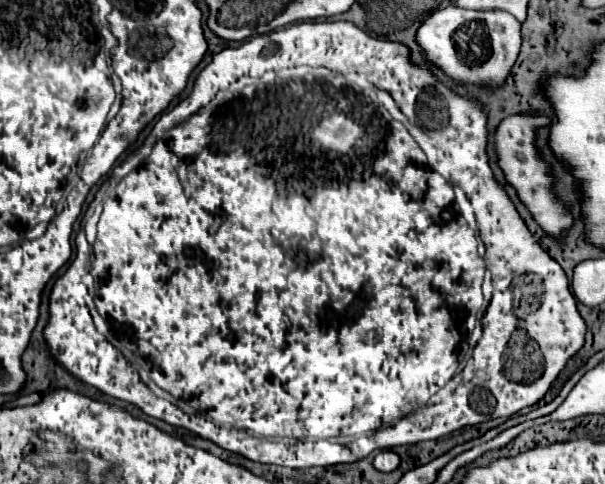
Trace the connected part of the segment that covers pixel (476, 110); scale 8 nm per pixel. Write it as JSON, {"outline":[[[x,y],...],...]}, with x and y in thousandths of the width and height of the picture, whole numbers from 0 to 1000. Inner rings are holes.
{"outline":[[[507,41],[507,43],[499,43],[499,45],[491,45],[491,48],[486,48],[486,50],[483,50],[483,52],[479,52],[479,54],[476,54],[476,56],[473,56],[473,58],[464,58],[464,60],[461,60],[461,62],[456,62],[456,64],[453,64],[453,66],[450,66],[450,68],[446,68],[446,70],[436,70],[436,74],[421,74],[421,76],[417,76],[417,79],[415,79],[415,81],[413,81],[413,87],[407,87],[407,91],[400,91],[400,95],[395,95],[395,97],[393,97],[393,99],[374,99],[374,101],[370,101],[370,103],[367,103],[367,107],[360,107],[360,110],[359,110],[359,112],[354,112],[354,116],[352,116],[352,120],[350,120],[350,126],[349,126],[349,128],[347,128],[347,130],[345,130],[345,132],[344,132],[344,134],[342,134],[342,136],[340,136],[340,138],[339,138],[339,140],[337,140],[337,143],[336,143],[336,145],[334,145],[334,147],[332,147],[332,149],[331,149],[331,153],[329,153],[329,155],[327,155],[327,159],[326,159],[326,161],[324,161],[324,167],[322,167],[322,171],[321,171],[321,178],[319,178],[319,184],[317,184],[317,190],[316,190],[316,192],[314,192],[314,196],[312,196],[312,198],[311,198],[311,200],[309,200],[309,202],[306,202],[306,205],[302,205],[302,207],[298,207],[298,209],[296,209],[296,213],[294,213],[294,215],[293,215],[293,217],[291,217],[291,219],[289,219],[289,221],[288,221],[288,223],[286,223],[286,225],[283,225],[283,227],[281,227],[281,229],[278,229],[278,231],[274,231],[274,233],[269,233],[269,236],[266,236],[266,240],[264,240],[264,242],[263,242],[263,246],[261,246],[261,252],[258,252],[258,254],[256,254],[256,256],[255,256],[255,262],[253,262],[253,267],[251,267],[251,271],[250,271],[250,273],[248,273],[248,277],[246,277],[246,279],[245,279],[245,283],[243,283],[243,285],[241,285],[241,289],[240,289],[240,293],[238,293],[238,306],[246,306],[246,310],[250,310],[250,314],[251,314],[251,318],[248,318],[248,322],[245,322],[245,326],[238,326],[238,331],[235,331],[235,335],[231,335],[231,339],[228,339],[228,343],[225,343],[225,347],[221,347],[221,351],[218,351],[218,355],[215,355],[215,360],[212,360],[212,364],[208,364],[208,368],[202,368],[202,376],[198,376],[198,380],[195,380],[195,384],[192,384],[192,388],[188,388],[188,393],[185,393],[185,397],[182,397],[182,405],[179,405],[179,413],[175,413],[175,417],[172,417],[172,434],[169,434],[169,428],[162,428],[162,430],[159,430],[159,432],[157,432],[157,436],[155,436],[155,440],[154,440],[154,444],[152,444],[152,446],[150,446],[150,448],[149,448],[149,450],[147,450],[147,452],[145,452],[145,455],[144,455],[144,459],[142,459],[142,461],[140,461],[140,467],[139,467],[139,477],[137,477],[137,473],[132,473],[132,475],[131,475],[131,477],[129,477],[129,479],[131,479],[131,490],[129,490],[129,492],[131,492],[131,494],[129,494],[129,492],[127,492],[127,488],[126,488],[126,496],[124,496],[124,500],[126,500],[126,512],[127,512],[127,525],[126,525],[126,533],[122,533],[122,541],[119,541],[119,545],[116,545],[116,550],[114,550],[114,554],[112,554],[112,558],[111,558],[111,560],[109,560],[109,562],[107,562],[107,566],[102,566],[102,574],[116,574],[116,579],[119,579],[119,583],[112,583],[112,587],[109,587],[109,599],[94,599],[94,597],[93,597],[93,593],[91,593],[91,591],[93,591],[93,587],[89,587],[89,593],[88,593],[88,595],[86,595],[86,601],[84,601],[84,607],[83,607],[83,657],[79,657],[79,669],[76,669],[76,678],[73,678],[73,702],[76,702],[76,711],[79,711],[79,727],[83,727],[83,736],[86,736],[86,740],[89,740],[89,744],[93,744],[93,752],[99,752],[99,756],[102,756],[102,760],[106,760],[106,764],[109,764],[109,769],[116,769],[116,773],[119,773],[119,777],[122,777],[122,781],[129,781],[129,785],[132,785],[132,789],[139,789],[139,793],[149,793],[149,798],[155,798],[155,802],[162,802],[162,806],[165,806],[165,810],[172,810],[172,814],[179,814],[179,818],[185,818],[185,822],[192,822],[192,826],[205,826],[205,831],[212,831],[212,835],[221,835],[221,839],[228,839],[228,843],[231,843],[231,847],[235,847],[235,851],[238,851],[238,855],[245,855],[245,860],[251,860],[251,864],[261,864],[261,868],[271,868],[271,872],[284,872],[284,880],[294,880],[294,884],[307,884],[307,888],[314,888],[314,893],[321,893],[321,897],[327,897],[327,901],[334,901],[334,905],[344,905],[344,909],[347,909],[347,913],[354,913],[354,917],[360,917],[360,921],[364,921],[364,926],[370,926],[370,930],[380,930],[380,934],[390,934],[390,938],[397,938],[397,942],[403,942],[403,946],[410,946],[410,950],[417,950],[417,955],[433,955],[433,959],[460,959],[460,963],[476,963],[476,967],[516,967],[516,963],[549,963],[549,959],[572,959],[572,955],[588,955],[588,950],[595,950],[595,946],[598,946],[598,938],[612,938],[612,934],[618,934],[618,930],[635,930],[635,928],[641,928],[641,926],[648,926],[648,924],[651,924],[651,921],[655,921],[655,919],[661,919],[661,921],[663,921],[663,919],[678,919],[678,917],[688,917],[688,913],[698,913],[698,909],[724,909],[724,905],[731,905],[731,901],[740,901],[740,897],[747,897],[747,893],[754,893],[754,888],[760,888],[760,884],[767,884],[767,880],[787,880],[787,876],[797,876],[797,872],[803,872],[803,868],[817,868],[817,864],[833,864],[833,868],[840,868],[840,864],[843,864],[843,860],[850,860],[850,855],[856,855],[856,851],[860,851],[860,847],[863,847],[863,843],[869,843],[869,839],[883,839],[883,835],[889,835],[889,831],[893,831],[893,826],[896,826],[896,822],[899,822],[899,818],[902,818],[902,810],[906,810],[906,806],[909,806],[909,798],[912,798],[912,789],[916,789],[916,785],[919,785],[919,781],[922,781],[922,777],[926,777],[926,769],[929,769],[929,764],[932,764],[932,760],[936,760],[936,752],[939,752],[939,744],[942,744],[942,740],[945,740],[945,736],[952,736],[952,731],[955,731],[955,723],[959,723],[959,719],[962,719],[962,715],[965,715],[965,707],[969,707],[969,665],[965,665],[965,661],[962,661],[962,653],[959,653],[959,645],[955,645],[955,628],[952,628],[952,616],[949,616],[949,612],[945,612],[945,603],[942,603],[942,587],[939,587],[939,574],[936,574],[936,562],[932,562],[932,558],[929,558],[929,554],[926,554],[926,545],[922,545],[922,541],[919,541],[919,537],[912,537],[912,533],[909,533],[909,529],[906,529],[906,525],[902,525],[902,517],[896,517],[896,512],[893,512],[893,500],[889,500],[889,496],[886,496],[886,492],[883,492],[883,488],[879,488],[879,483],[876,483],[876,475],[873,475],[873,471],[869,471],[869,463],[866,463],[866,455],[863,455],[863,450],[860,450],[860,442],[856,442],[856,434],[853,434],[853,426],[850,426],[850,417],[846,417],[846,413],[843,413],[843,405],[840,405],[840,401],[836,401],[836,393],[833,393],[833,388],[830,388],[830,384],[826,384],[826,380],[823,380],[823,376],[820,376],[820,368],[817,368],[817,355],[813,355],[813,347],[810,347],[810,335],[807,335],[807,310],[803,310],[803,306],[807,306],[807,236],[803,236],[803,227],[800,227],[800,215],[797,215],[797,211],[790,211],[790,207],[783,207],[783,202],[774,202],[774,198],[757,198],[757,194],[754,194],[754,190],[750,190],[750,186],[747,186],[747,182],[744,182],[744,178],[737,178],[737,174],[734,174],[734,169],[731,169],[731,165],[727,165],[727,161],[724,161],[724,157],[721,157],[721,153],[717,153],[717,149],[714,149],[714,145],[711,145],[711,140],[707,140],[707,136],[691,136],[691,132],[684,132],[684,128],[681,128],[681,124],[678,124],[678,99],[674,99],[674,95],[664,95],[664,91],[661,91],[661,87],[638,87],[638,83],[628,83],[628,79],[618,79],[618,74],[612,74],[612,70],[605,70],[605,66],[602,66],[602,62],[592,62],[592,54],[585,54],[585,50],[582,50],[582,45],[572,45],[572,43],[545,43],[545,45],[540,45],[540,43],[531,43],[531,41],[522,41],[522,43],[521,43],[521,41]],[[605,165],[608,165],[608,167],[612,167],[612,169],[615,169],[615,174],[618,174],[618,178],[621,178],[621,182],[625,182],[625,184],[630,184],[630,186],[638,186],[638,190],[641,190],[641,194],[645,194],[645,198],[648,198],[648,202],[651,202],[651,207],[655,207],[655,215],[658,215],[658,219],[661,219],[661,227],[664,227],[664,236],[668,236],[668,240],[671,240],[671,244],[674,244],[674,254],[673,254],[673,258],[671,258],[671,262],[673,262],[673,267],[674,267],[674,269],[676,269],[676,271],[679,271],[679,275],[678,275],[678,277],[679,277],[679,279],[681,279],[681,281],[678,281],[678,277],[674,277],[674,269],[671,269],[671,264],[668,264],[668,256],[661,256],[661,252],[651,252],[651,248],[648,248],[648,240],[638,240],[638,244],[635,244],[635,252],[638,252],[638,256],[635,256],[635,260],[631,260],[631,252],[628,252],[628,248],[625,248],[625,240],[621,240],[621,236],[638,236],[638,231],[641,231],[641,227],[635,227],[635,219],[628,219],[628,215],[625,215],[625,211],[621,211],[621,202],[618,202],[618,194],[608,194],[608,190],[605,190],[605,186],[602,186],[602,182],[600,182],[600,180],[602,180],[602,176],[603,176],[603,167],[605,167]],[[711,223],[731,223],[731,231],[734,231],[734,248],[727,248],[727,244],[724,244],[724,248],[717,248],[717,244],[714,244],[714,231],[711,231]],[[301,227],[327,227],[327,236],[317,236],[317,240],[314,240],[314,244],[307,244],[307,248],[298,248],[298,256],[294,256],[294,260],[291,260],[291,256],[288,256],[288,248],[291,248],[291,244],[294,244],[294,240],[301,240]],[[493,302],[532,302],[532,310],[552,310],[552,318],[532,318],[532,310],[512,310],[512,318],[506,318],[506,310],[499,310],[499,318],[493,318]],[[732,353],[740,353],[740,355],[742,355],[742,360],[744,360],[744,370],[742,370],[742,376],[734,376],[734,368],[731,368],[731,364],[732,364]],[[767,446],[769,446],[769,450],[770,450],[770,455],[772,455],[772,457],[775,457],[775,459],[777,459],[777,463],[782,463],[782,467],[785,467],[785,469],[788,469],[788,471],[790,471],[790,479],[792,479],[792,490],[793,490],[793,492],[797,492],[797,500],[800,500],[800,508],[803,508],[803,529],[800,529],[800,537],[803,537],[803,548],[802,548],[802,541],[800,541],[800,537],[797,537],[797,533],[793,533],[793,529],[790,529],[790,500],[787,500],[787,483],[783,483],[783,475],[780,475],[780,471],[777,471],[777,467],[774,467],[774,459],[770,459],[770,455],[767,455]],[[147,560],[149,560],[149,562],[152,562],[152,570],[155,570],[155,579],[159,579],[159,587],[155,587],[155,591],[159,591],[159,607],[154,607],[154,610],[155,610],[155,620],[154,620],[154,616],[142,616],[142,628],[144,628],[144,632],[145,632],[145,636],[147,636],[147,643],[149,643],[149,645],[145,645],[145,636],[142,636],[142,628],[139,628],[139,620],[132,620],[132,618],[136,618],[136,616],[139,616],[139,614],[137,614],[137,610],[139,610],[139,607],[140,607],[140,610],[142,610],[142,605],[144,605],[144,603],[142,603],[142,601],[144,601],[144,599],[142,599],[142,591],[139,591],[139,589],[140,589],[140,585],[139,585],[139,583],[137,583],[137,574],[139,574],[139,570],[142,570],[142,566],[144,566],[144,564],[147,564]],[[797,603],[798,603],[798,612],[800,612],[800,630],[798,630],[798,634],[797,634],[797,640],[798,640],[798,643],[797,643],[797,647],[798,647],[798,645],[800,645],[800,643],[802,643],[802,640],[803,640],[803,636],[805,636],[805,634],[807,634],[807,630],[808,630],[808,626],[810,626],[810,636],[807,636],[807,640],[803,640],[803,649],[800,649],[800,657],[797,657],[797,678],[800,678],[800,694],[797,694],[797,702],[793,702],[793,707],[790,707],[790,715],[787,715],[787,719],[783,719],[783,736],[780,736],[780,752],[774,752],[774,756],[770,756],[770,760],[767,760],[767,764],[764,764],[764,769],[760,769],[760,773],[752,773],[752,775],[750,775],[750,769],[754,769],[754,760],[757,760],[757,727],[760,727],[760,707],[764,707],[764,698],[767,698],[767,694],[774,694],[774,690],[777,690],[777,686],[780,686],[780,682],[783,682],[783,674],[787,674],[787,665],[790,665],[790,645],[793,645],[793,612],[797,612]],[[182,669],[188,669],[188,674],[205,674],[205,678],[208,678],[208,686],[215,686],[215,698],[212,698],[212,707],[210,707],[210,698],[203,698],[203,696],[198,696],[198,698],[197,698],[197,696],[192,696],[192,694],[188,694],[188,690],[187,690],[187,688],[185,688],[185,684],[182,684],[182,682],[183,682],[183,676],[182,676]],[[175,700],[177,700],[177,702],[179,702],[179,705],[180,705],[180,707],[182,707],[182,709],[185,709],[185,711],[187,711],[187,713],[188,713],[188,715],[190,715],[190,717],[192,717],[192,719],[193,719],[193,721],[195,721],[195,723],[197,723],[197,725],[198,725],[198,727],[208,727],[208,733],[207,733],[207,736],[208,736],[208,738],[210,738],[210,742],[212,742],[212,744],[213,744],[213,746],[215,746],[215,748],[217,748],[217,750],[220,750],[220,748],[221,748],[221,746],[223,746],[223,736],[225,736],[225,748],[228,748],[228,756],[235,756],[235,760],[238,760],[238,764],[245,764],[245,769],[248,769],[248,781],[251,781],[251,785],[255,785],[255,789],[258,789],[258,795],[260,795],[260,798],[261,798],[261,800],[263,800],[263,804],[264,804],[264,806],[266,806],[266,808],[264,808],[264,812],[256,812],[256,810],[253,810],[253,808],[250,808],[250,806],[248,806],[248,804],[246,804],[246,800],[245,800],[245,798],[243,798],[243,795],[241,795],[241,793],[238,793],[238,789],[235,789],[235,785],[231,785],[231,773],[228,773],[228,769],[225,769],[225,764],[221,764],[221,760],[218,760],[218,752],[212,752],[212,744],[208,744],[208,740],[205,740],[205,736],[202,736],[202,731],[198,731],[198,727],[195,727],[195,723],[192,723],[192,719],[188,719],[188,715],[185,715],[185,711],[179,711],[179,707],[175,707]]]}

